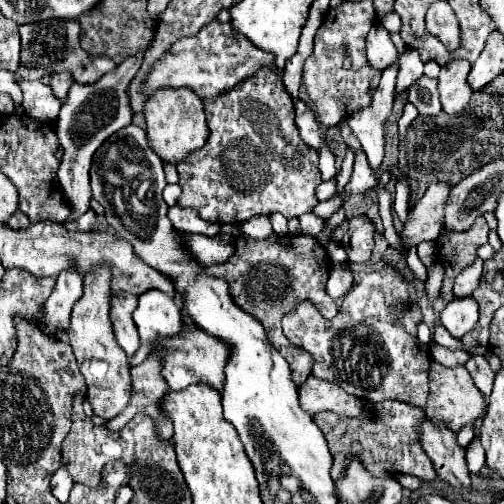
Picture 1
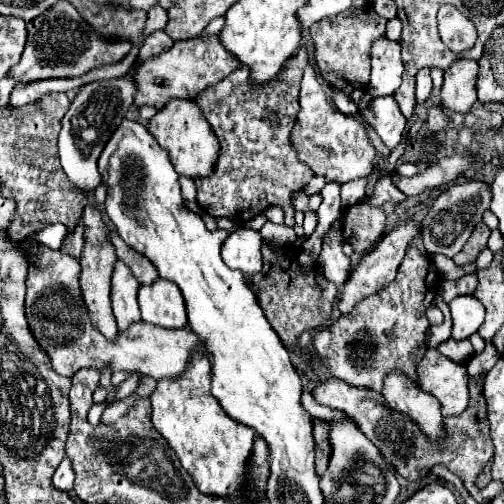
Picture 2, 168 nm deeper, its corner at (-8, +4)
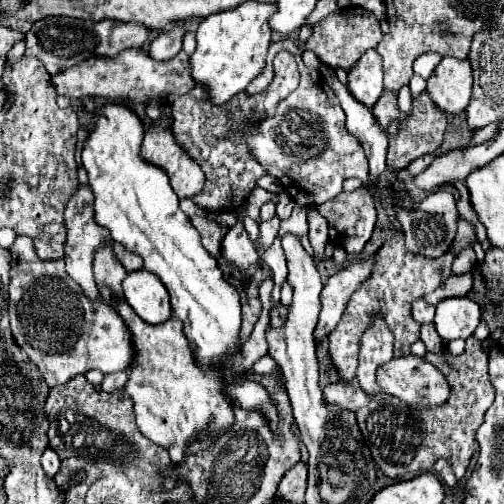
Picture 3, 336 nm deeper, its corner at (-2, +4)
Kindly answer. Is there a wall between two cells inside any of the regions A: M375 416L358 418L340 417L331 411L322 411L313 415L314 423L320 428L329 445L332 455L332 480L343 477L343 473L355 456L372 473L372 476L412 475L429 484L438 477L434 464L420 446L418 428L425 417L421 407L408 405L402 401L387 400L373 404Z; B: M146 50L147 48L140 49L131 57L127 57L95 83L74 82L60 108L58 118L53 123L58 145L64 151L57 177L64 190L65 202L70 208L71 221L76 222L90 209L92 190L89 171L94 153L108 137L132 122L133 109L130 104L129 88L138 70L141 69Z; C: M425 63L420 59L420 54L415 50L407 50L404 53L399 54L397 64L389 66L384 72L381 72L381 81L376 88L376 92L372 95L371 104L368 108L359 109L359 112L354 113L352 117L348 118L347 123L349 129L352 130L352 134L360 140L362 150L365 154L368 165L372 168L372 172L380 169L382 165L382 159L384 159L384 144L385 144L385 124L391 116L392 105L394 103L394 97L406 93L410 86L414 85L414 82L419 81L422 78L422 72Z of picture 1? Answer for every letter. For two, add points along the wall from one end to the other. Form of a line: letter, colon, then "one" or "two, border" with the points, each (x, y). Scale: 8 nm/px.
A: one
B: one
C: two, border (397, 63), (394, 84), (395, 95)

